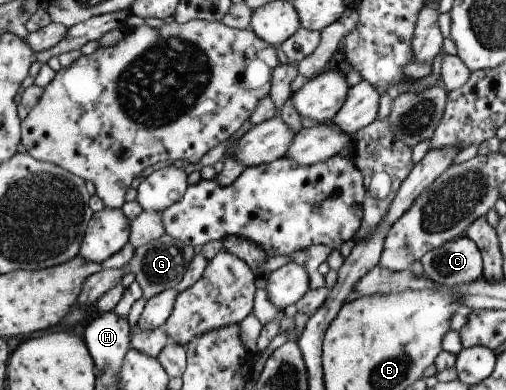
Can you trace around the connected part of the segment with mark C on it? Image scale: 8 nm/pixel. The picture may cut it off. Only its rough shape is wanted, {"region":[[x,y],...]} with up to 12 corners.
{"region":[[465,235],[427,251],[423,275],[442,286],[482,275],[480,252]]}

